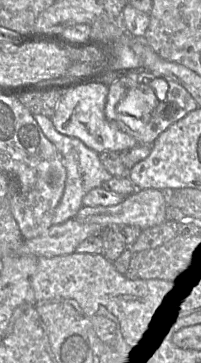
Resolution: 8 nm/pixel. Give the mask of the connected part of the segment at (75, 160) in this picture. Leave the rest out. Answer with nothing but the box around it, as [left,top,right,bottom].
[34,114,112,224]

